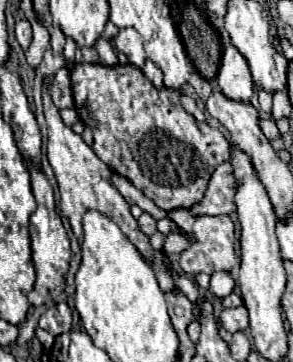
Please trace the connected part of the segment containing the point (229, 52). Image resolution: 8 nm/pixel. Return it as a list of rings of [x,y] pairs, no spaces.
[[[223,36],[223,56],[217,82],[221,92],[233,100],[249,102],[253,96],[253,80],[249,64],[227,36]]]

